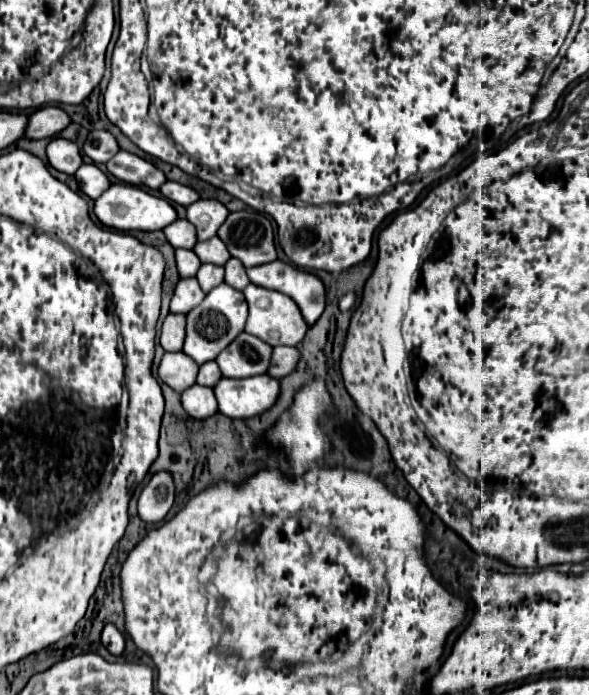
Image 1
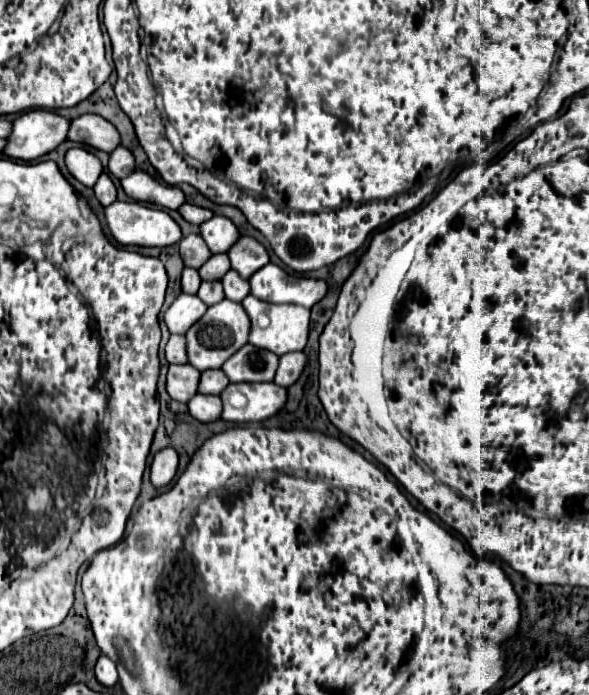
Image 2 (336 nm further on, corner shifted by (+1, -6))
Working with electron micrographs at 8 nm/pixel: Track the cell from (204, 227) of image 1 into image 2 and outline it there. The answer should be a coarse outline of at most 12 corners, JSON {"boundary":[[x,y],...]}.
{"boundary":[[226,216],[200,224],[212,254],[228,252],[238,230]]}

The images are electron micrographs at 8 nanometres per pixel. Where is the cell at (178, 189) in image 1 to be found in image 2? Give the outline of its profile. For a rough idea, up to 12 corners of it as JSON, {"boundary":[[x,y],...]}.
{"boundary":[[188,202],[178,208],[184,220],[200,226],[214,216],[210,210]]}

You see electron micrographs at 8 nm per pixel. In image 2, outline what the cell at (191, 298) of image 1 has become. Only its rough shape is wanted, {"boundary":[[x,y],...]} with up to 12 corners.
{"boundary":[[180,294],[164,314],[170,334],[186,334],[208,310]]}

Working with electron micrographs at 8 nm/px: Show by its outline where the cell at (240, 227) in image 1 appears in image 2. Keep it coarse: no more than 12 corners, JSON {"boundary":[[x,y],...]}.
{"boundary":[[240,236],[228,250],[242,278],[270,262],[266,248],[252,236]]}

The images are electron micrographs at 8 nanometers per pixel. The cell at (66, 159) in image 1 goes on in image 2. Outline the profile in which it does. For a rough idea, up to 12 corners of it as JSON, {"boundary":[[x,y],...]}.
{"boundary":[[70,148],[68,172],[84,186],[102,174],[100,160],[84,148]]}

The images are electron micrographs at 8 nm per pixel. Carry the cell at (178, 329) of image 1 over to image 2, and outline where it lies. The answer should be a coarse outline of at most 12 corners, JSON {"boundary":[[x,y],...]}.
{"boundary":[[172,334],[166,344],[170,364],[186,364],[186,340]]}

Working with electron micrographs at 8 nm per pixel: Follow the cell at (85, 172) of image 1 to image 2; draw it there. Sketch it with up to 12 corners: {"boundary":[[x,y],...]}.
{"boundary":[[102,174],[94,184],[94,194],[102,206],[116,200],[116,186]]}

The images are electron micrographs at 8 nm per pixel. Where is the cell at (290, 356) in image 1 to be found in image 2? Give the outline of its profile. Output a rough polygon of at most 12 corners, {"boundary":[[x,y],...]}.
{"boundary":[[304,352],[284,354],[276,370],[278,386],[292,386],[304,364]]}

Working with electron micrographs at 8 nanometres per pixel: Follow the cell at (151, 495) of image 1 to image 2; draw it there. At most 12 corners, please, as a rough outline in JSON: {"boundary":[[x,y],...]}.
{"boundary":[[174,448],[160,450],[150,466],[156,488],[172,482],[178,470]]}

